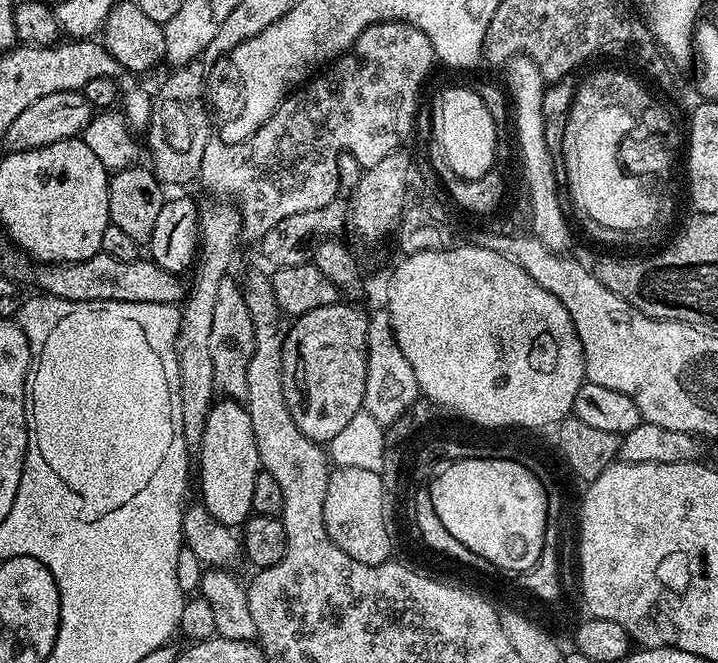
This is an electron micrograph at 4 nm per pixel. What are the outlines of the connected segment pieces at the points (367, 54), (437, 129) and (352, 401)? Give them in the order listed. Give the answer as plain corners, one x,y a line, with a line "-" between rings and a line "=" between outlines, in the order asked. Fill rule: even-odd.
384,20
381,24
370,25
367,33
335,63
313,75
283,100
275,114
258,126
250,138
237,144
222,142
218,138
209,140
206,154
202,154
199,183
204,183
205,190
212,195
209,197
227,198
236,205
245,241
259,242
266,230
270,230
274,222
282,222
282,218
303,212
319,212
341,195
338,158
343,152
349,152
360,163
361,169
365,169
373,168
386,158
386,154
403,145
400,143
407,138
412,119
416,116
420,87
432,64
434,53
430,38
426,38
426,34
413,24
405,24
403,20
=
444,88
436,105
432,108
432,136
436,139
435,147
438,149
443,161
454,174
462,178
482,178
482,174
493,171
496,165
496,144
498,133
494,118
490,118
490,110
486,102
482,102
479,91
468,88
=
337,302
318,306
306,314
295,317
284,334
282,346
282,390
294,426
317,444
327,445
334,434
340,433
362,411
366,394
366,354
368,353
368,312
355,308
355,303

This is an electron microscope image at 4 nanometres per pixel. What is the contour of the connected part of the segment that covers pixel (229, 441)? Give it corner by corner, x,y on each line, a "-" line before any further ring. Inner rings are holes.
220,398
212,405
206,418
206,428
202,430
202,442
198,449
200,455
200,496
204,508
218,518
226,527
235,529
243,525
249,516
253,515
254,478
262,470
258,446
254,442
254,426
250,426
250,414
247,407
239,400

